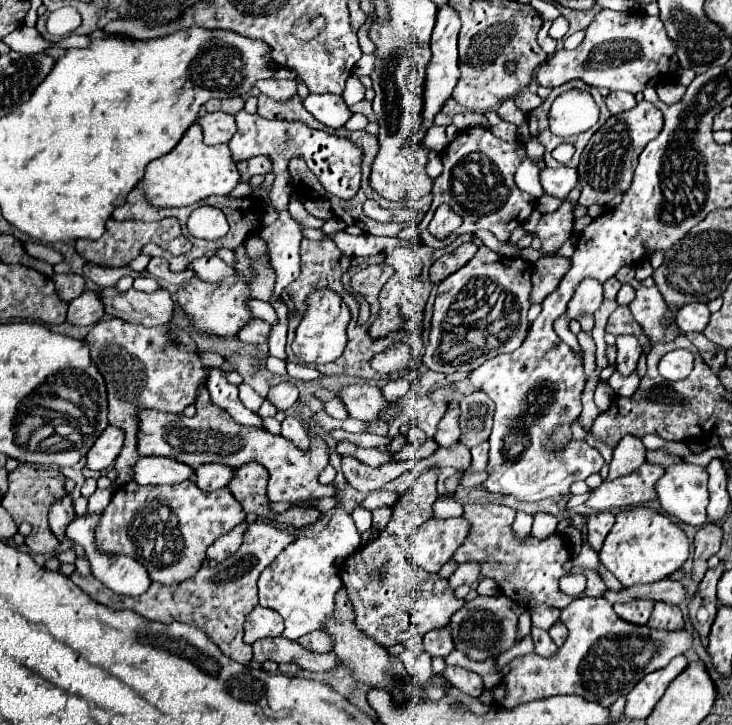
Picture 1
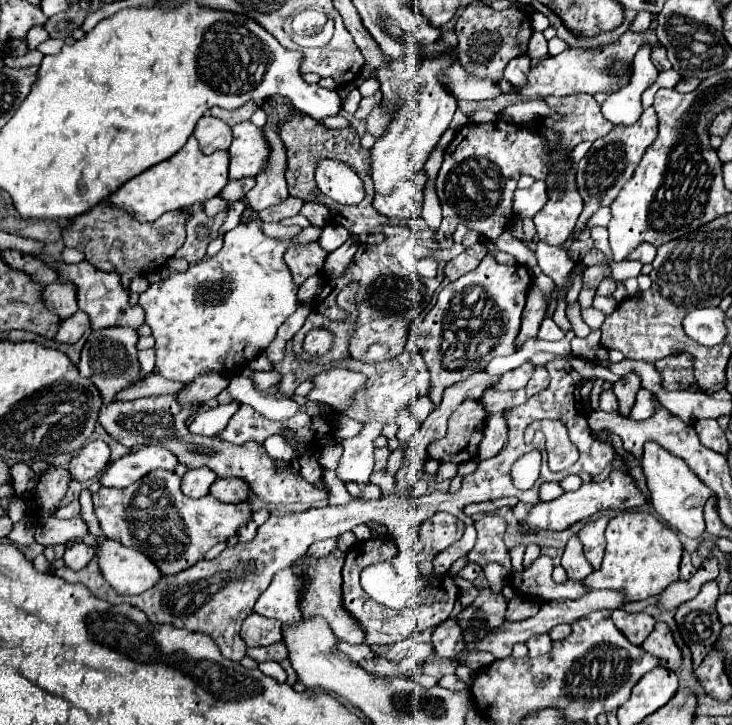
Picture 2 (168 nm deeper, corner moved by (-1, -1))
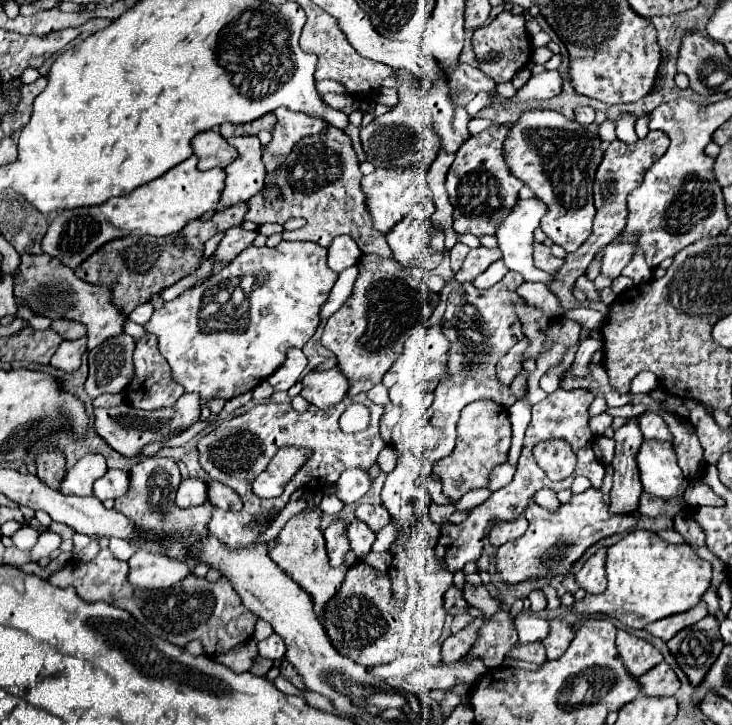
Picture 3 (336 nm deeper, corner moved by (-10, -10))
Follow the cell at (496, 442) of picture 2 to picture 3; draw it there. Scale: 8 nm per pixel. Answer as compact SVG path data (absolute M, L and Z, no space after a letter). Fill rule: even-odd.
M526 399L516 401L512 407L508 408L508 418L510 419L512 437L510 453L508 453L508 463L516 465L522 449L522 437L526 431L526 425L530 421L530 409L532 405ZM514 421L514 423L512 423Z

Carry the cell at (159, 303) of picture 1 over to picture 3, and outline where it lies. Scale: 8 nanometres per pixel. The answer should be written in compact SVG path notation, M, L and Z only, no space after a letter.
M42 253L42 255L20 255L20 267L14 273L14 297L16 305L20 307L22 303L30 307L34 315L48 317L48 319L68 319L68 321L78 321L86 325L88 333L88 351L92 351L96 345L106 341L108 337L114 337L122 333L122 323L126 317L118 315L118 309L112 305L110 291L106 287L90 285L74 275L74 271L58 259Z

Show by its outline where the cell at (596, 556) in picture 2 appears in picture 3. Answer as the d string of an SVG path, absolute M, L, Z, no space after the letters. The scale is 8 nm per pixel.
M600 549L594 557L590 557L586 561L586 565L580 569L580 573L576 573L576 583L586 593L598 595L598 593L602 593L606 589L604 557L606 557L606 549Z

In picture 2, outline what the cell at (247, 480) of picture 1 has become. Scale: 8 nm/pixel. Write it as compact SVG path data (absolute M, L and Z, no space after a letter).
M217 478L211 486L211 494L221 502L245 502L251 498L253 490L243 478Z

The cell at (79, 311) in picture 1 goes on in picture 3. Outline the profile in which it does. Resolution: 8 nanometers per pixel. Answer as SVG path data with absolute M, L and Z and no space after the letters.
M82 337L78 341L62 341L60 347L56 349L56 353L52 355L50 365L58 371L72 373L80 367L84 353L86 353L86 337Z

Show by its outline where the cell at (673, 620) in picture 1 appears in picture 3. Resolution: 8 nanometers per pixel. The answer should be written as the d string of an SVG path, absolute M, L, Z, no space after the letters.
M660 663L654 671L642 675L640 687L648 697L672 697L680 689L680 681L666 663Z

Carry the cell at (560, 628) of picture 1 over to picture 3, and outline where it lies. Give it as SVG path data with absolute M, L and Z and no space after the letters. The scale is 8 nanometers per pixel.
M556 617L550 621L550 633L542 641L546 647L546 657L548 659L558 659L566 647L570 645L570 639L574 639L574 631L570 623L566 623L562 617Z

